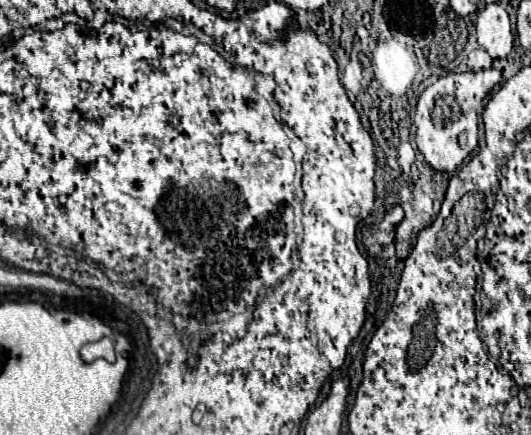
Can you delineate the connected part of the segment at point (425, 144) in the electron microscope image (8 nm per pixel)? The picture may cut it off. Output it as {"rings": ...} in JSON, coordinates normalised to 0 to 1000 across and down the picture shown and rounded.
{"rings":[[[930,154],[881,168],[844,168],[829,177],[810,200],[802,200],[787,223],[787,246],[780,264],[783,287],[783,333],[806,379],[825,393],[855,393],[889,347],[900,338],[900,264],[896,251],[911,223],[945,182],[942,163]]]}

